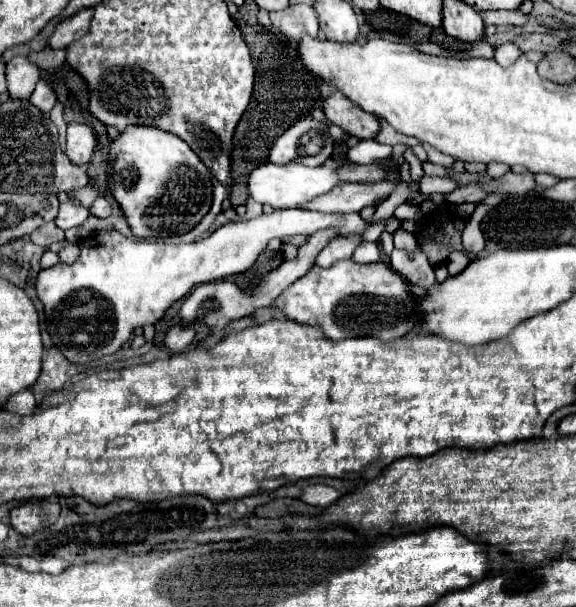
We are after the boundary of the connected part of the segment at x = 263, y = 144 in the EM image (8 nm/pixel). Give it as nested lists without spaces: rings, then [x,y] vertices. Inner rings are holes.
[[[241,24],[241,34],[251,50],[255,62],[255,90],[249,102],[247,118],[241,118],[233,138],[233,154],[231,154],[231,174],[233,174],[233,188],[231,188],[231,204],[233,208],[245,204],[249,198],[247,192],[247,176],[255,170],[255,166],[263,166],[269,158],[269,148],[273,140],[281,136],[291,124],[301,118],[311,116],[311,110],[317,106],[321,98],[319,78],[313,76],[299,58],[297,48],[289,46],[279,34],[263,28],[261,24]],[[253,114],[253,116],[249,116]]]

